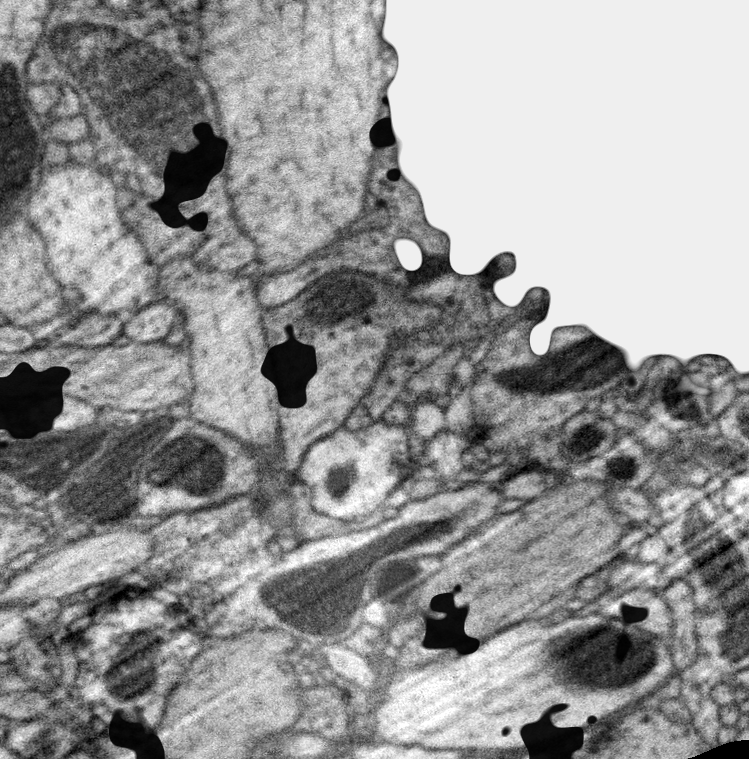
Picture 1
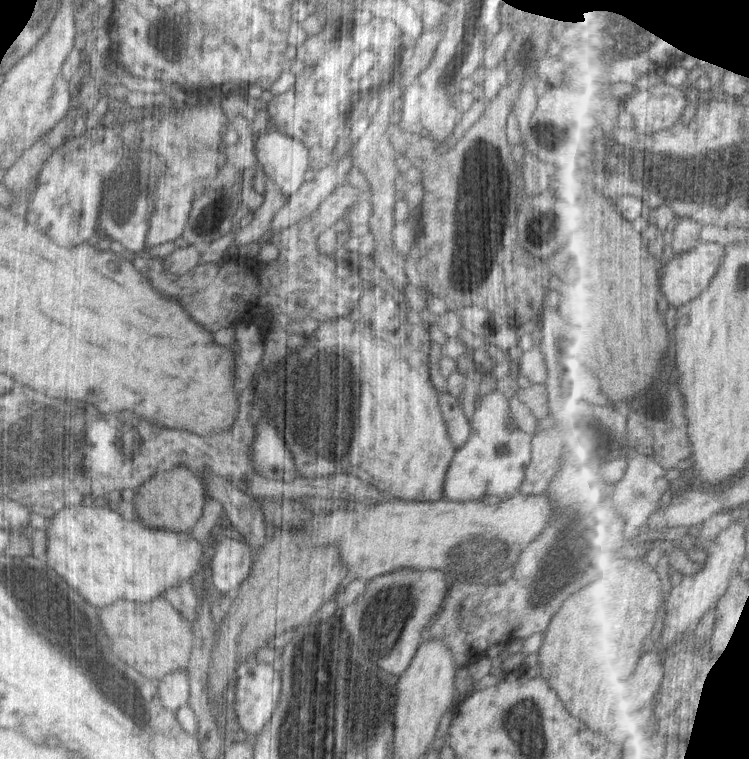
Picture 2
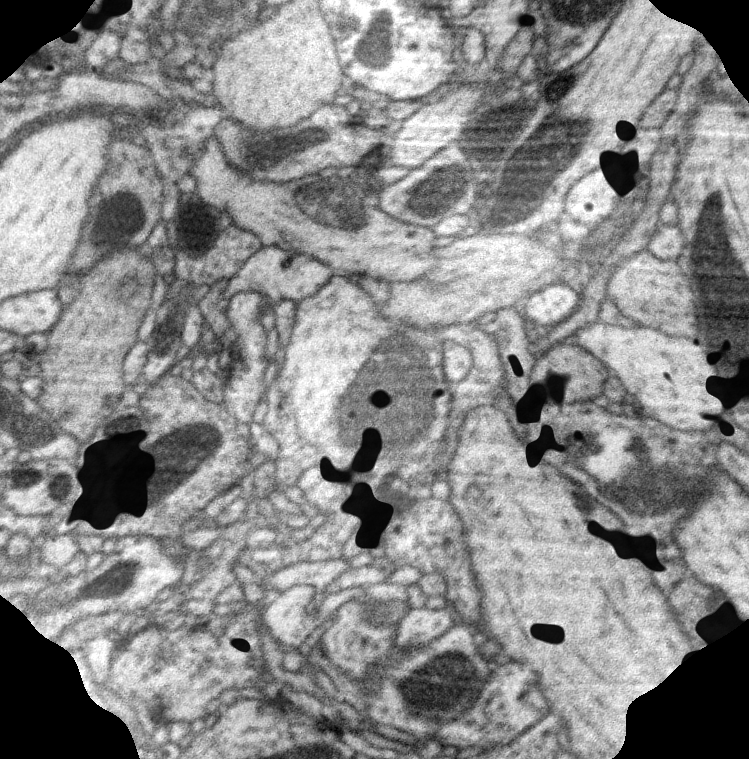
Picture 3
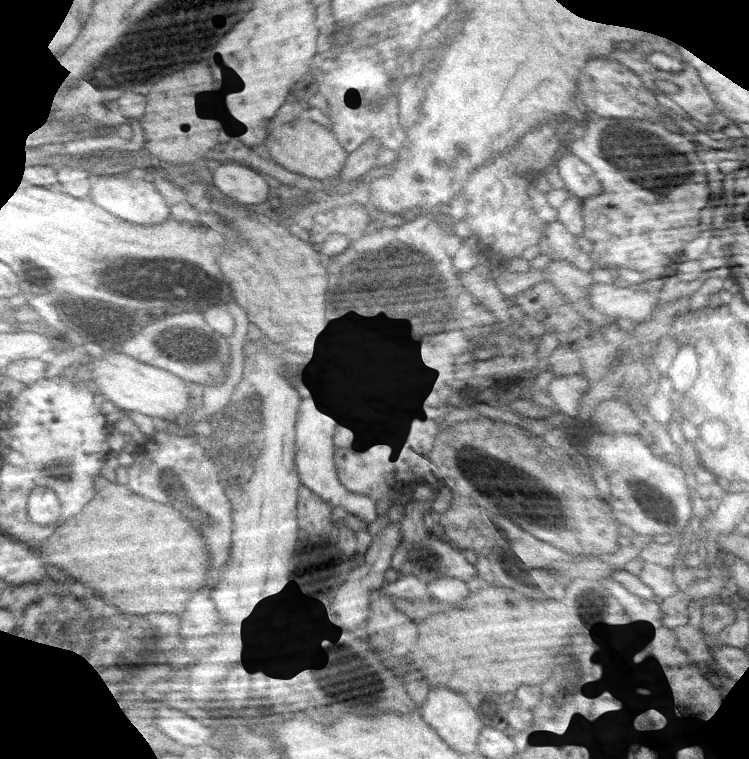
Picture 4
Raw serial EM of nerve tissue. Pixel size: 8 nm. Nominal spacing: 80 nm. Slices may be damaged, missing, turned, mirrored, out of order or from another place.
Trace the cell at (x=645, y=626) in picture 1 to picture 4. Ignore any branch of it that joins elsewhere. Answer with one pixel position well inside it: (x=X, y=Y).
(x=449, y=713)

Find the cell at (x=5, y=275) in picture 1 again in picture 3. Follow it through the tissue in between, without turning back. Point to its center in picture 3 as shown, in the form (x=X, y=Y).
(x=650, y=293)

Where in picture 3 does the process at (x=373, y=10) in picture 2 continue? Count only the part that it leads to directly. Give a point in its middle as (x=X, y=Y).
(x=98, y=653)

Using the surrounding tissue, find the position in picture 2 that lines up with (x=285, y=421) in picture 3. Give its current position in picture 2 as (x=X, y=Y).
(x=407, y=333)

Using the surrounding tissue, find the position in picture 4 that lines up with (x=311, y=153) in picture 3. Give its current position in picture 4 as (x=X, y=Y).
(x=196, y=484)

